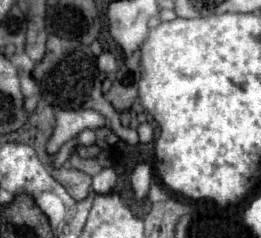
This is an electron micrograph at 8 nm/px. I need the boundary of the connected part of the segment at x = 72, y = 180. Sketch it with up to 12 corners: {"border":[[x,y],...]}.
{"border":[[52,170],[66,192],[82,202],[92,178],[80,170]]}

